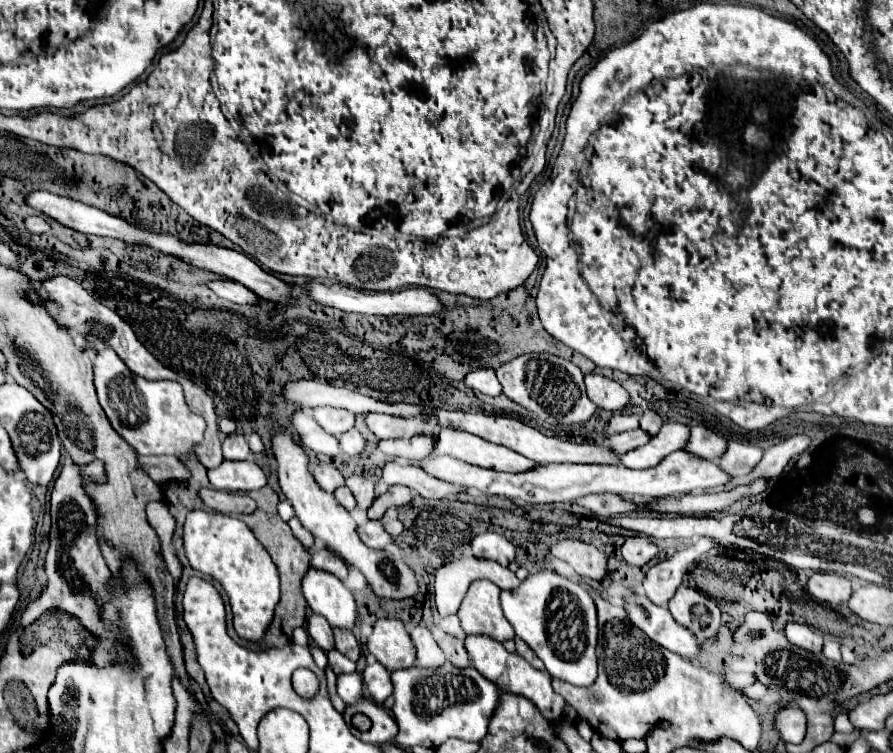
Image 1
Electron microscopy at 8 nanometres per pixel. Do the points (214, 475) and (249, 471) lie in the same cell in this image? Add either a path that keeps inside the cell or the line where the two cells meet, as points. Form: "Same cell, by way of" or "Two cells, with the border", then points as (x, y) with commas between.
Same cell, by way of (232, 465)

